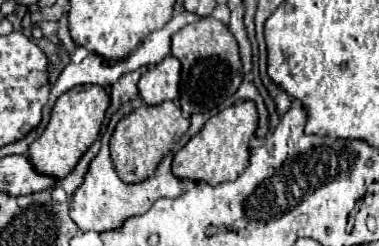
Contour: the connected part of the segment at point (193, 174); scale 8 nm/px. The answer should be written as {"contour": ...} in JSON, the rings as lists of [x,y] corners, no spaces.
{"contour":[[[236,102],[234,106],[212,116],[204,128],[190,138],[190,142],[174,154],[172,174],[180,180],[204,182],[208,186],[218,186],[222,182],[232,182],[248,166],[248,142],[254,136],[258,124],[258,112],[254,102]]]}

